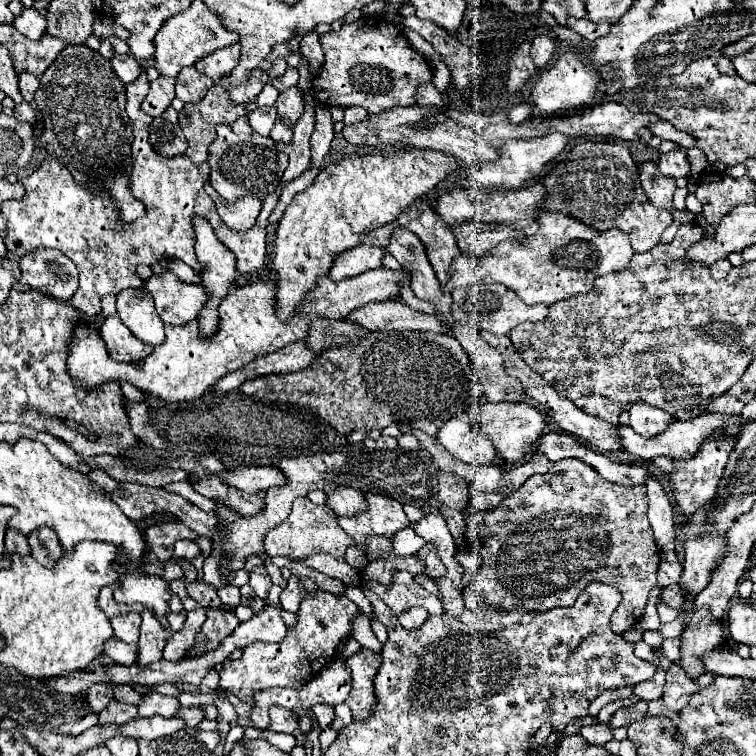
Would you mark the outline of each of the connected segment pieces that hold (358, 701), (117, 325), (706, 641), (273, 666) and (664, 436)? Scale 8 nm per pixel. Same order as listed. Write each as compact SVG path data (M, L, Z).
M361 648L357 654L345 660L345 666L351 672L351 692L345 700L345 704L353 712L353 720L367 722L367 718L373 714L377 702L375 702L375 688L373 680L377 676L377 670L381 666L381 656L373 654L367 648Z
M117 314L105 318L99 332L101 332L101 338L107 342L107 350L113 360L135 362L135 360L141 360L143 356L147 356L147 352L151 352L151 346L147 346L139 338L135 338Z
M695 612L681 634L681 668L695 680L703 674L703 656L721 644L721 622L711 620L707 612Z
M305 580L305 588L309 590L309 598L301 602L297 624L287 630L283 642L255 642L243 648L243 656L239 660L227 660L223 664L223 670L219 672L219 686L223 690L233 692L241 702L251 702L251 694L257 690L273 686L301 688L305 682L311 680L311 676L315 676L315 672L319 672L335 658L339 640L351 636L351 624L361 614L361 610L345 596L333 596L319 590L311 580Z
M701 414L701 416L695 416L695 418L689 418L689 420L673 420L661 434L653 436L653 438L643 438L639 434L635 434L635 430L631 426L617 426L619 430L619 442L621 442L621 448L629 454L635 454L643 460L651 460L655 456L667 456L671 460L677 460L677 458L691 458L697 450L699 450L699 444L701 440L705 440L707 436L711 436L711 432L723 432L727 430L729 434L737 436L739 434L739 428L745 424L745 422L751 422L741 418L741 416L719 416L719 414Z

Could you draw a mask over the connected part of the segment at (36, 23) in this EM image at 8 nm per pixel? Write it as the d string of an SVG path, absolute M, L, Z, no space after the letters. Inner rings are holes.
M23 8L23 12L13 20L13 28L31 40L39 40L45 34L45 18L35 8Z

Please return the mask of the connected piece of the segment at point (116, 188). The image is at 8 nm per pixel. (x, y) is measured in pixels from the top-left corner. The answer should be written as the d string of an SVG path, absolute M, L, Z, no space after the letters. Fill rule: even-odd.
M85 44L65 46L65 50L41 74L41 88L37 88L35 92L35 104L43 118L43 132L39 140L43 148L49 152L49 156L59 158L81 188L89 192L107 192L115 200L117 214L123 224L131 224L133 220L143 216L145 204L131 194L131 182L129 182L133 168L131 142L135 136L131 130L129 116L125 112L125 86L115 74L111 62Z

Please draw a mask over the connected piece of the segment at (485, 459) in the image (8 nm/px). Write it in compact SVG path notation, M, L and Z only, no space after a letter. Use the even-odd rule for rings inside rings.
M451 418L449 422L445 422L435 438L459 462L481 466L493 464L497 456L491 440L487 440L487 436L483 436L481 432L475 432L469 422L459 418Z

